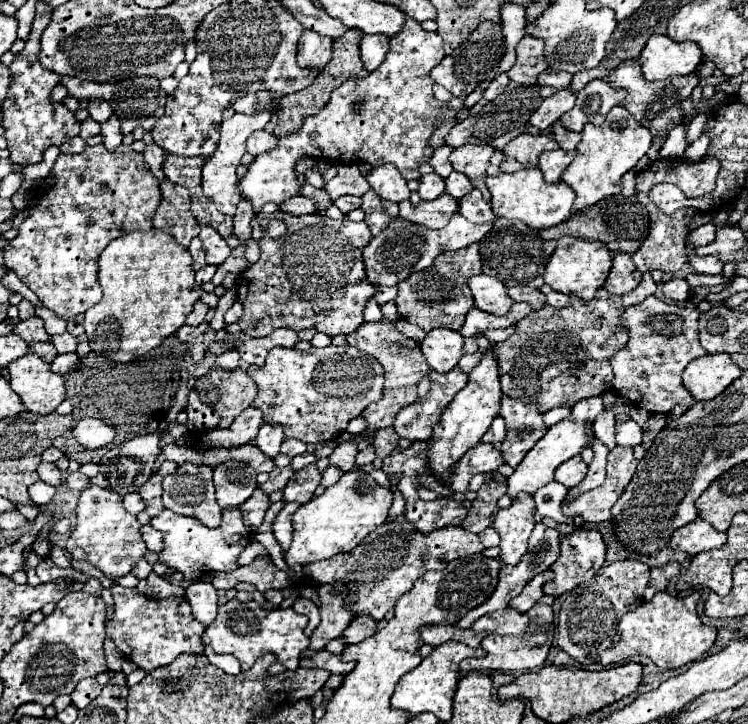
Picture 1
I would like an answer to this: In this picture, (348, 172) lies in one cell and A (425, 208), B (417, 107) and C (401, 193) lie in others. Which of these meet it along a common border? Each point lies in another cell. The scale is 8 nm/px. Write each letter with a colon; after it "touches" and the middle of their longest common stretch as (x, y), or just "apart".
A: apart
B: touches (348, 162)
C: touches (368, 182)

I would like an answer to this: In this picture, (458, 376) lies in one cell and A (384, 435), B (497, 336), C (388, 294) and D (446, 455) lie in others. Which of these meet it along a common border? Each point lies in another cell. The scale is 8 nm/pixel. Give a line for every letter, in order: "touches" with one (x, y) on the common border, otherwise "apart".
A: touches (396, 431)
B: apart
C: apart
D: touches (448, 404)

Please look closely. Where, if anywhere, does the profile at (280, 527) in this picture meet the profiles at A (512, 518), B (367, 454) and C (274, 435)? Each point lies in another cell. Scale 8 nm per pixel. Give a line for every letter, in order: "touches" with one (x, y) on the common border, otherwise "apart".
A: apart
B: apart
C: apart

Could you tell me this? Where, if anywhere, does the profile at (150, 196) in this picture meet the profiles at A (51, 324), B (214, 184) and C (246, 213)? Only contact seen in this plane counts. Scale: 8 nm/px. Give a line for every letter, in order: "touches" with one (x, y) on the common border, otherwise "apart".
A: touches (54, 312)
B: apart
C: apart

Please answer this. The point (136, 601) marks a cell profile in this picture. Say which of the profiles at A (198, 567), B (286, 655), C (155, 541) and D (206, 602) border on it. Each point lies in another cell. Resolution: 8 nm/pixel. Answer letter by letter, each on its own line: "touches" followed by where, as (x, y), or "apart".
A: apart
B: touches (202, 635)
C: apart
D: touches (192, 613)

